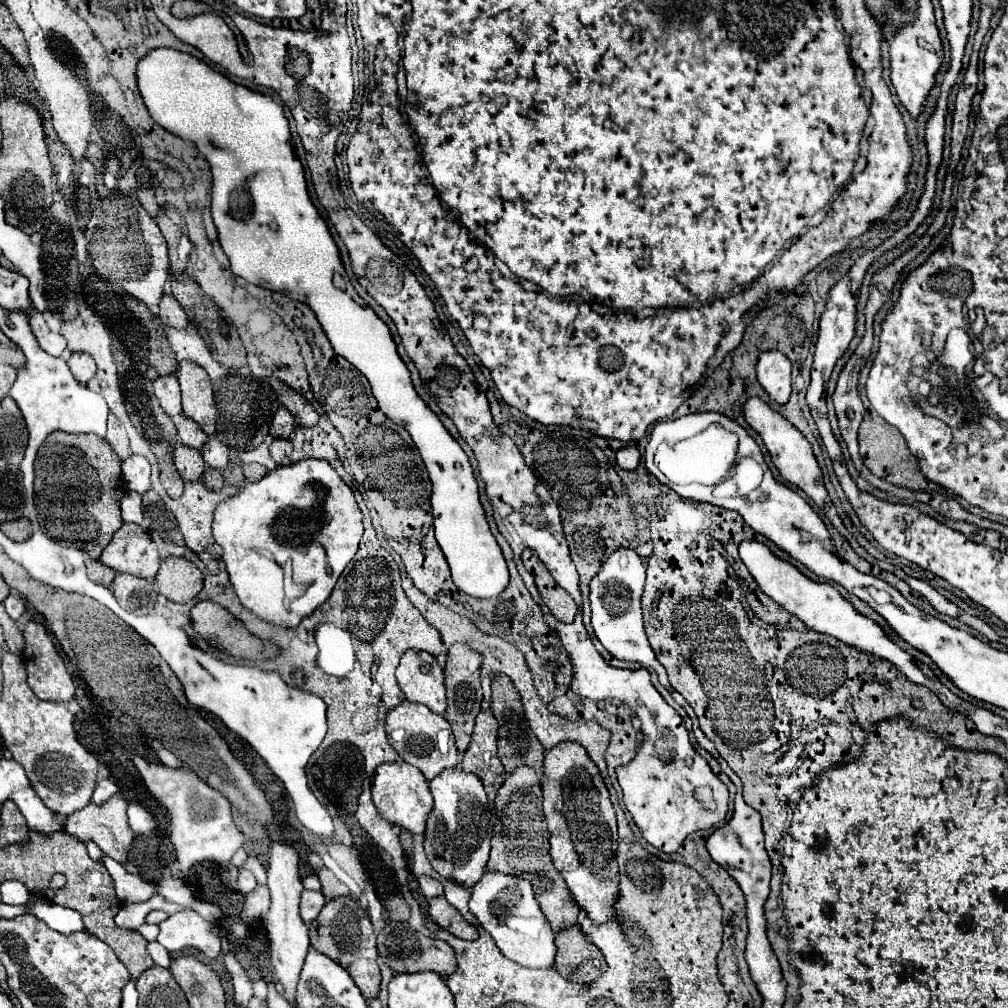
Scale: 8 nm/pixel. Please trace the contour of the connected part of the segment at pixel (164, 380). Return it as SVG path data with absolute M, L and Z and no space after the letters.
M175 374L159 376L153 382L153 388L155 388L155 396L167 416L181 414L181 392L179 392L179 382L177 382Z

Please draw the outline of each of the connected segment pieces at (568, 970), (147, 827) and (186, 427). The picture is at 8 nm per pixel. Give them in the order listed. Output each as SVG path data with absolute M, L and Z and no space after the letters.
M579 926L559 930L555 934L555 946L555 970L569 982L591 984L607 968L601 950L585 938Z
M131 801L127 808L127 818L135 836L151 834L157 828L156 818L140 802Z
M183 420L181 428L179 428L179 442L189 446L189 448L195 448L195 450L201 450L203 444L207 440L207 434L193 422L193 420Z

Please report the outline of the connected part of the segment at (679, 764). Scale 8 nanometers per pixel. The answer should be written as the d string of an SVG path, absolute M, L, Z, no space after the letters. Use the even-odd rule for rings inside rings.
M573 668L573 680L571 680L571 692L581 696L581 698L591 698L591 700L619 700L623 704L627 704L629 708L635 710L637 718L641 720L641 734L643 734L643 742L637 748L635 758L627 764L627 766L619 766L617 772L617 780L619 786L623 790L623 802L625 808L631 812L635 824L639 826L643 838L655 846L661 852L677 852L677 848L683 844L683 840L697 830L703 828L711 828L715 824L719 824L725 814L727 814L727 802L729 802L729 792L727 786L711 772L709 764L705 762L705 758L701 758L691 742L689 742L689 734L683 726L683 718L663 700L663 696L657 692L657 688L651 684L649 672L645 668L639 670L627 670L627 668ZM701 788L709 788L711 794L709 798L713 798L713 810L705 808L705 804L697 798L697 790Z

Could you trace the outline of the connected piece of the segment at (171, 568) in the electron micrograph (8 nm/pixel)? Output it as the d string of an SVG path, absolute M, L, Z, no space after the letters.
M167 558L155 576L159 592L171 602L191 602L203 588L203 574L185 558Z

